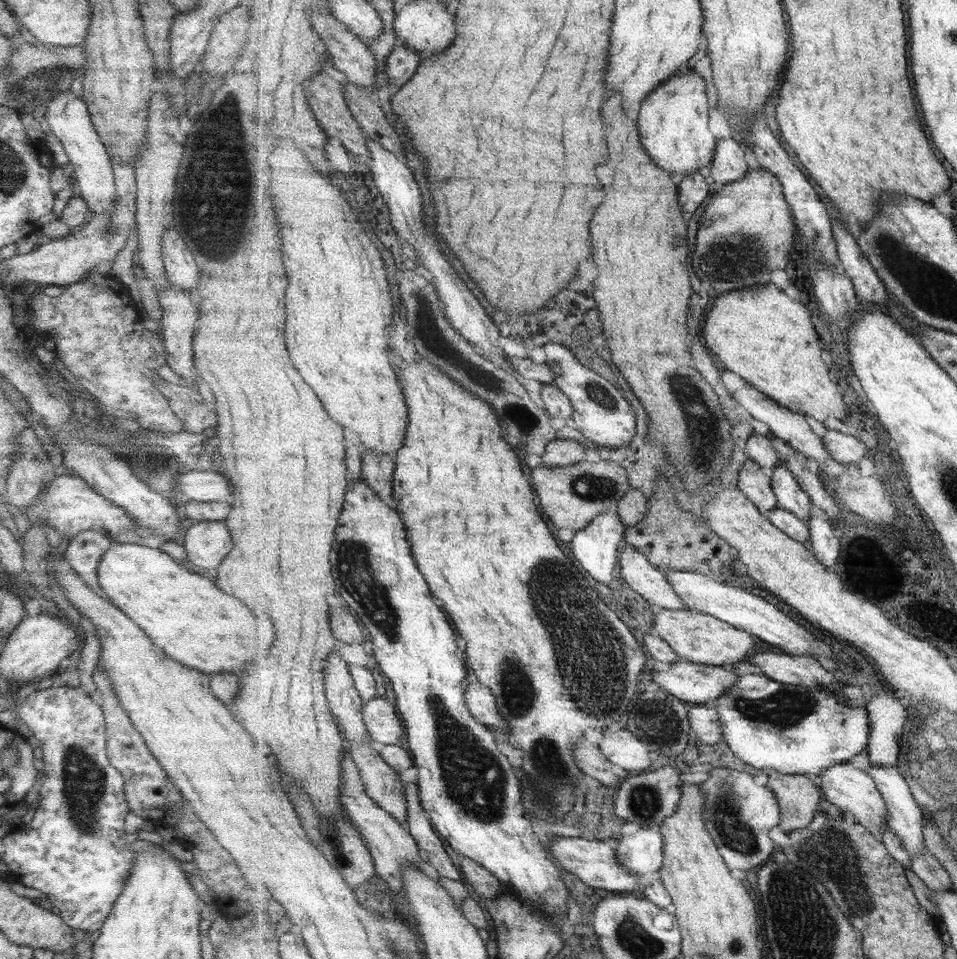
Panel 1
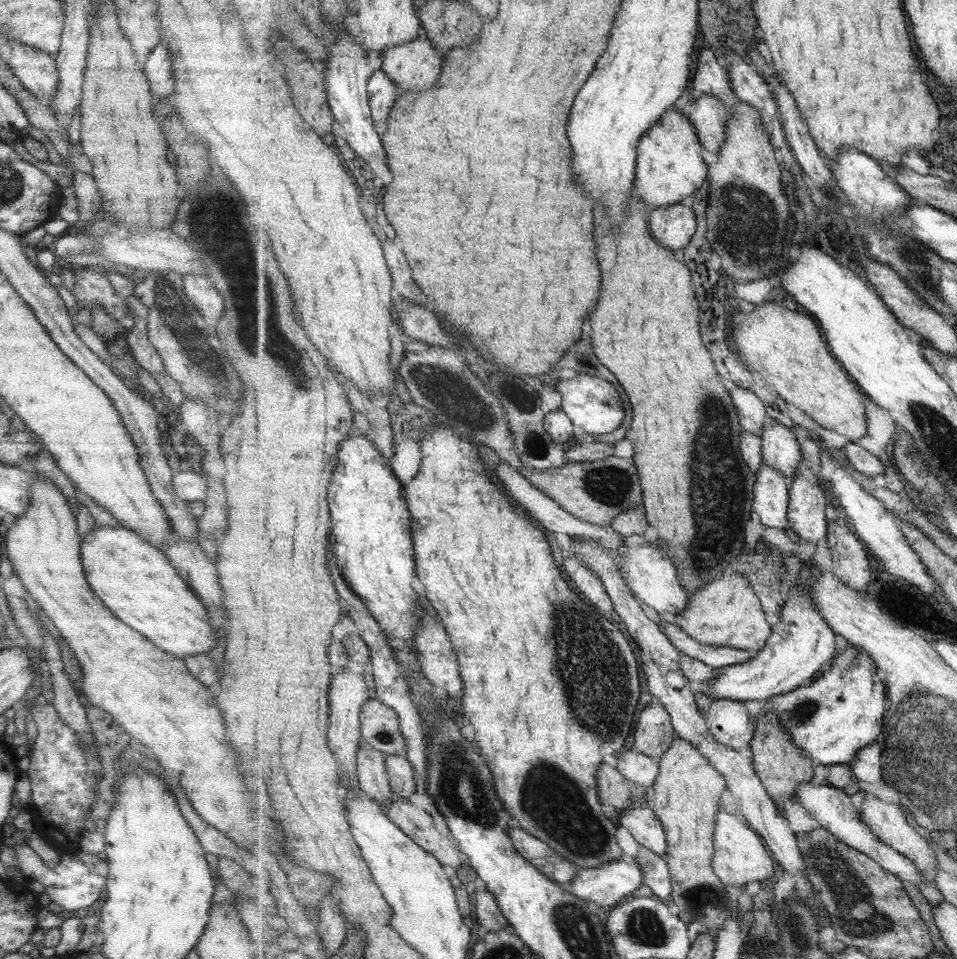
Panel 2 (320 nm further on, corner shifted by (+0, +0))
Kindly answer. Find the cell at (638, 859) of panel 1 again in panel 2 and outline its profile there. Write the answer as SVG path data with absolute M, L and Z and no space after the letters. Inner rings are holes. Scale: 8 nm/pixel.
M635 858L631 864L627 862L627 860L617 860L613 861L609 864L605 864L599 868L593 869L581 869L579 870L579 874L577 874L577 878L573 879L570 883L565 884L565 889L569 890L573 893L577 898L581 900L586 900L588 903L595 902L595 904L621 904L625 902L625 900L630 898L625 898L625 896L631 896L641 884L644 884L645 873L643 873L643 869L639 868L638 858Z

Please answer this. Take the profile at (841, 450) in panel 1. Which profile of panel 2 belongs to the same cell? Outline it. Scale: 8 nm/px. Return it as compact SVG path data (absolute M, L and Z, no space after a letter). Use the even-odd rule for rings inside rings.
M766 301L755 306L741 326L733 324L730 332L731 342L737 344L736 350L747 356L753 370L771 384L783 400L802 410L820 426L848 438L850 442L843 452L852 467L868 477L890 471L877 456L857 443L868 433L868 414L860 387L837 357L827 352L828 342L819 324L807 312L783 309L774 301Z

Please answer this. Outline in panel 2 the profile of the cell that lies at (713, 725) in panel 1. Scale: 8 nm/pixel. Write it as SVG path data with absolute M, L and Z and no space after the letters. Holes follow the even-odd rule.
M737 699L714 700L704 714L708 729L726 747L743 750L752 744L756 727L745 702Z

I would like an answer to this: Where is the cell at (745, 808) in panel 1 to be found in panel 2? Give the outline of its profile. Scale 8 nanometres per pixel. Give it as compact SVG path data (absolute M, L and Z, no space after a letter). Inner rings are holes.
M719 810L716 820L717 854L713 856L713 871L723 884L727 888L741 887L752 882L763 884L771 879L775 874L775 858L769 853L765 840L749 827L747 820L746 823L741 822L737 816L723 810Z

